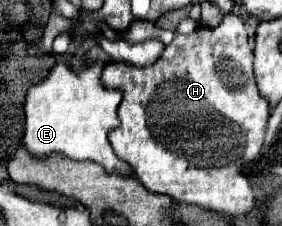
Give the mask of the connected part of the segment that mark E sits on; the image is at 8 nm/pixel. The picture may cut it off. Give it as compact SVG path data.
M101 49L89 53L91 65L83 73L73 73L65 61L59 61L49 77L27 91L25 99L25 147L37 157L45 159L49 155L63 155L73 161L93 161L105 167L107 173L117 171L123 177L131 177L131 167L121 161L107 139L109 131L117 127L117 105L121 103L121 93L117 89L105 89L99 83L99 71L111 57Z

